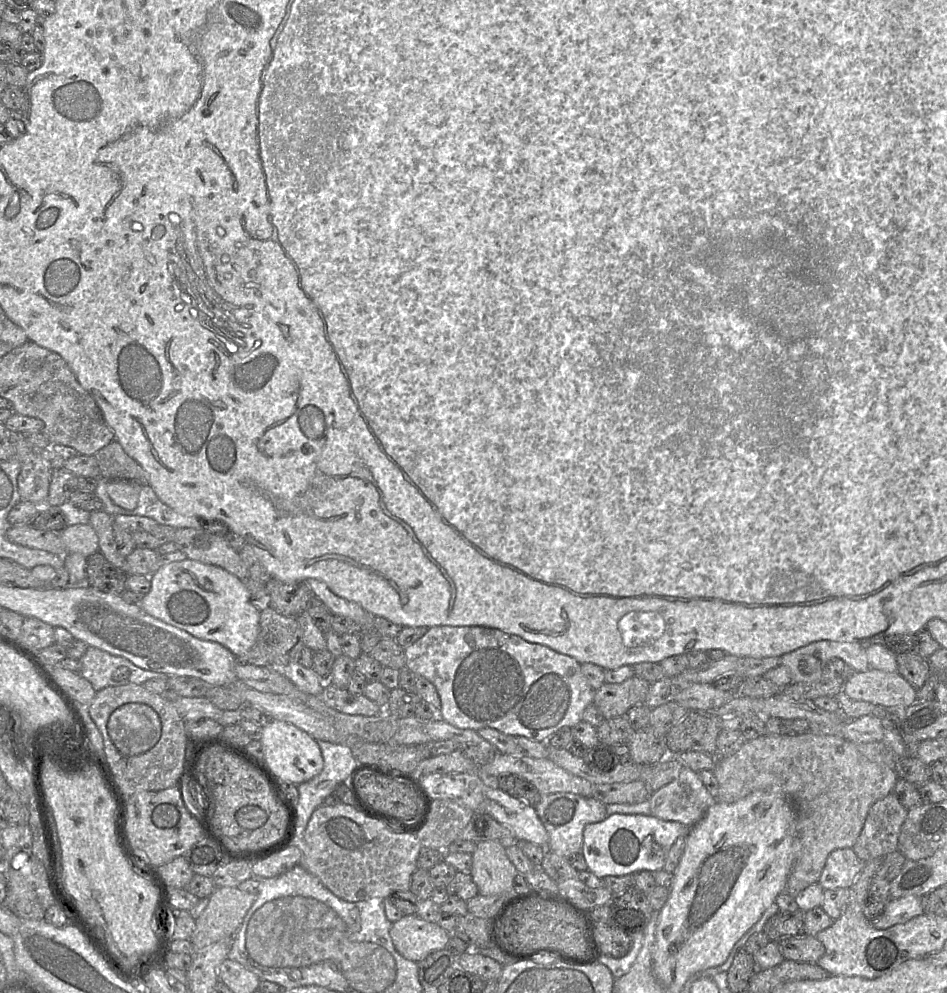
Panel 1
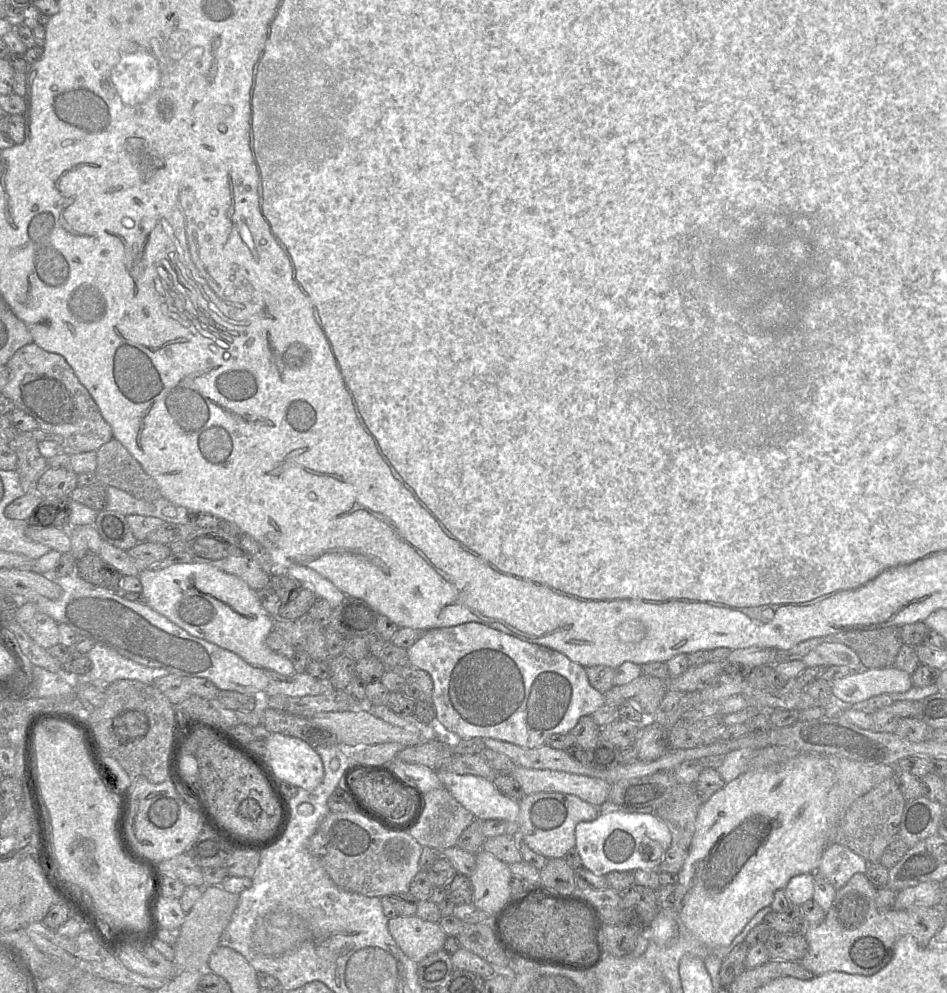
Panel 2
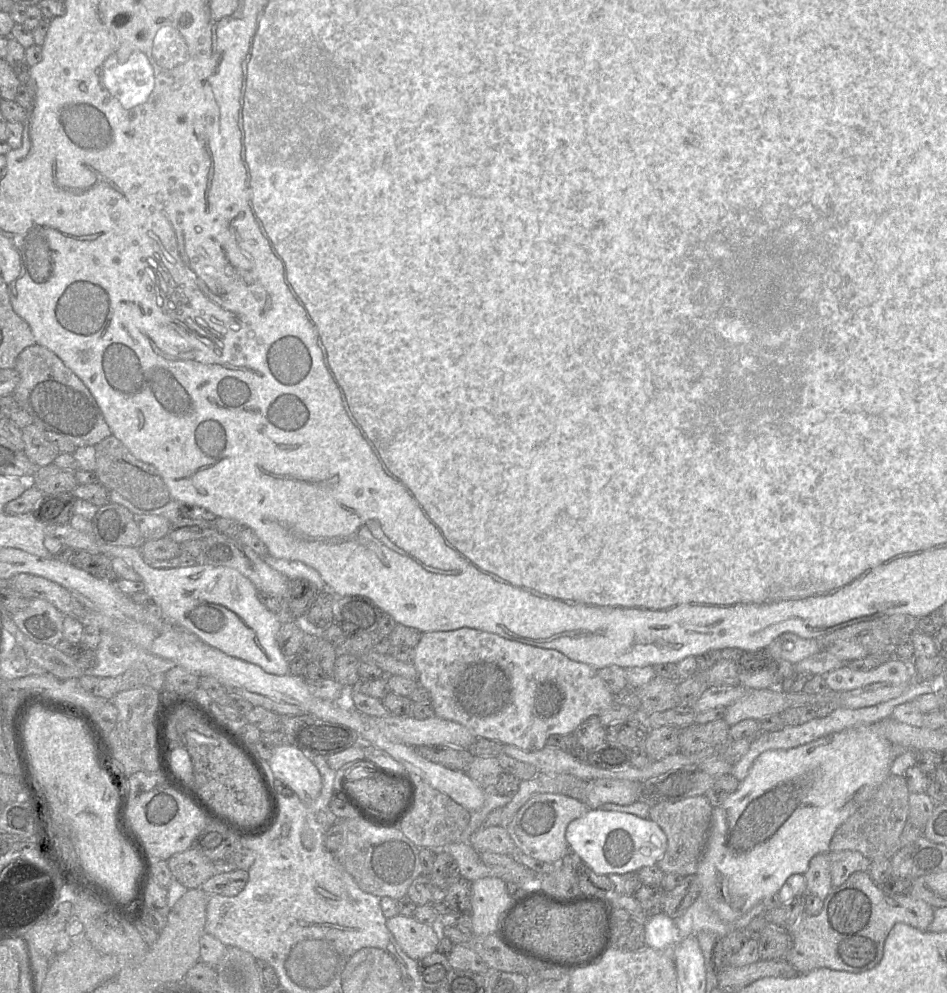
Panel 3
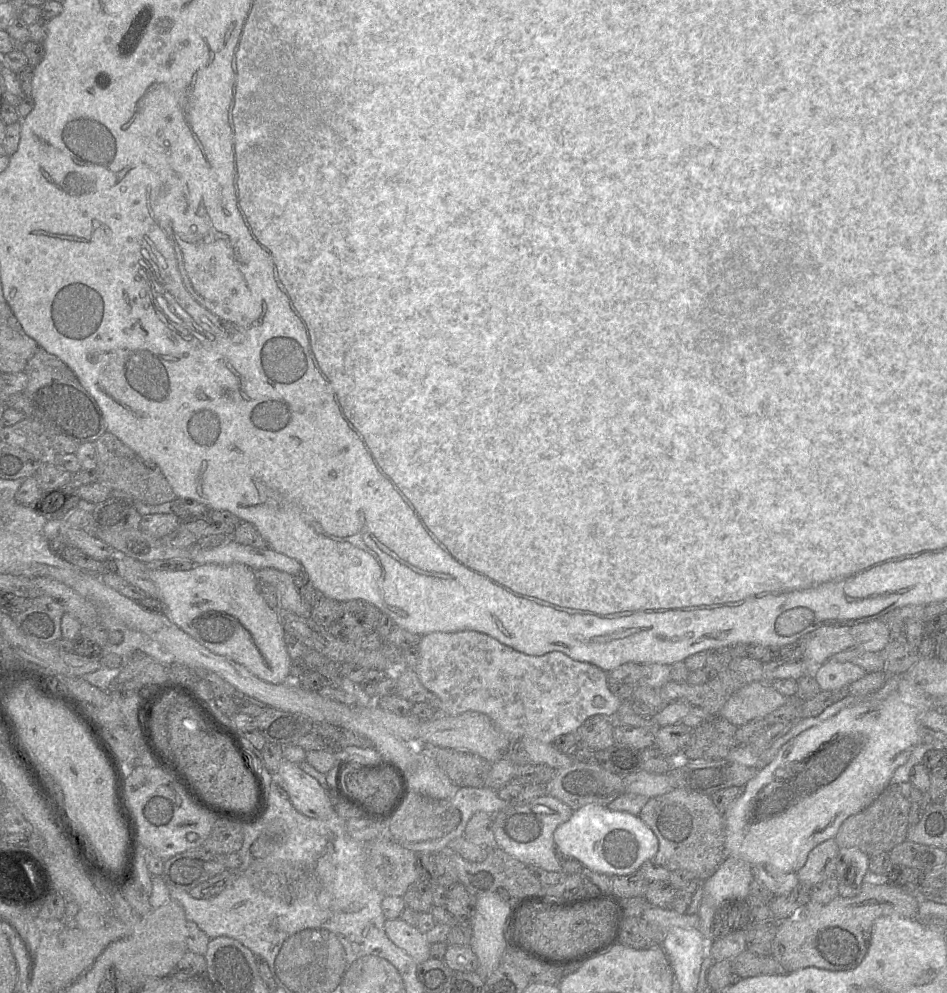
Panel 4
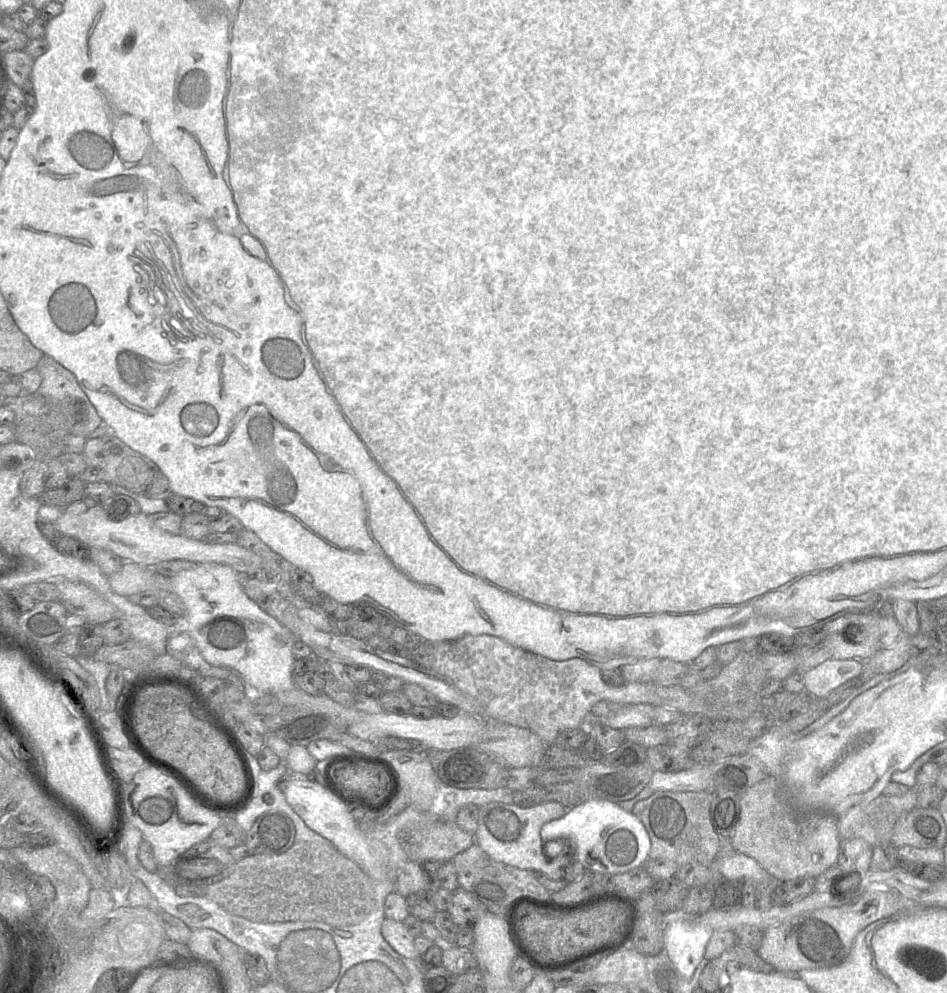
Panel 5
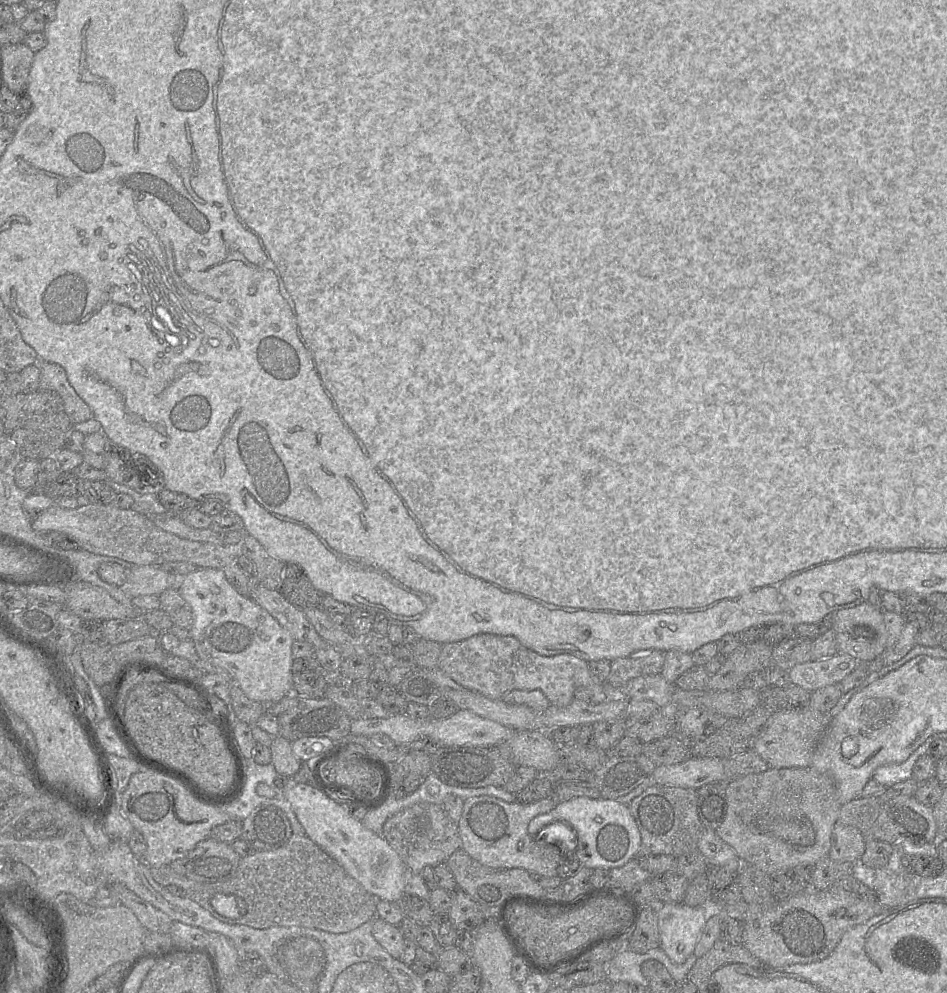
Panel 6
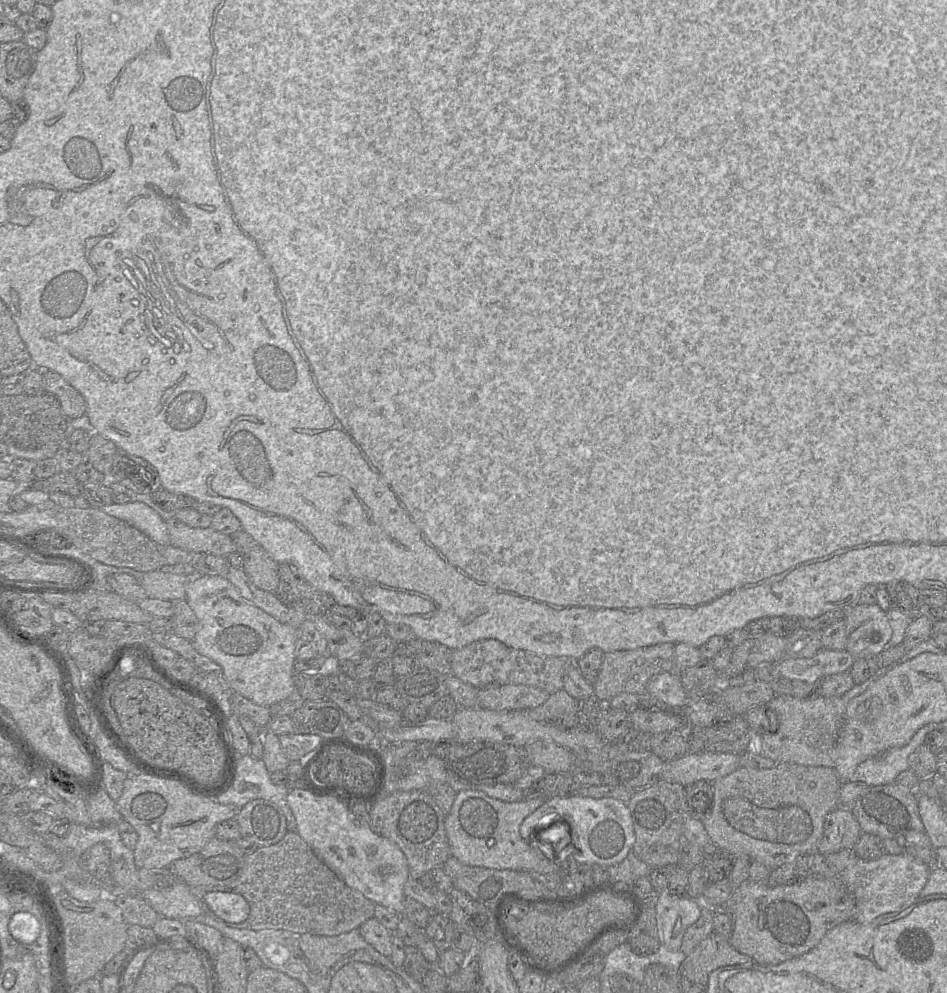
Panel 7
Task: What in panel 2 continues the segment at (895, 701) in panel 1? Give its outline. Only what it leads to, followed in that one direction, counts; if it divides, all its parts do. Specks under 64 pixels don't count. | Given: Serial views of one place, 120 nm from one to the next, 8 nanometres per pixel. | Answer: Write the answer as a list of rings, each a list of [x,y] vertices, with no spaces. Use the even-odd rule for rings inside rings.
[[[889,666],[885,668],[862,668],[834,680],[832,704],[826,708],[826,716],[837,716],[851,705],[885,693],[903,693],[912,687],[911,674]]]

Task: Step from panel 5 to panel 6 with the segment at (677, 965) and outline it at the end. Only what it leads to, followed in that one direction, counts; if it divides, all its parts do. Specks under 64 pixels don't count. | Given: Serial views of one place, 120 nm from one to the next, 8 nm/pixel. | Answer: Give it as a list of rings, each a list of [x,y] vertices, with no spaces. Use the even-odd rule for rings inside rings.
[[[659,904],[657,916],[660,948],[671,961],[682,964],[693,954],[709,913],[709,906]]]

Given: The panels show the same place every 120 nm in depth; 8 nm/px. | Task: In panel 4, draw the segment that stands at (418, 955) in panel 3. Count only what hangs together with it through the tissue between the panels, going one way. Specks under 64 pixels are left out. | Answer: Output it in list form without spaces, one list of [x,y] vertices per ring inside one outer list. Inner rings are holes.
[[[400,918],[386,919],[385,932],[397,947],[404,950],[417,962],[417,965],[430,958],[431,944],[418,928],[410,926]]]

